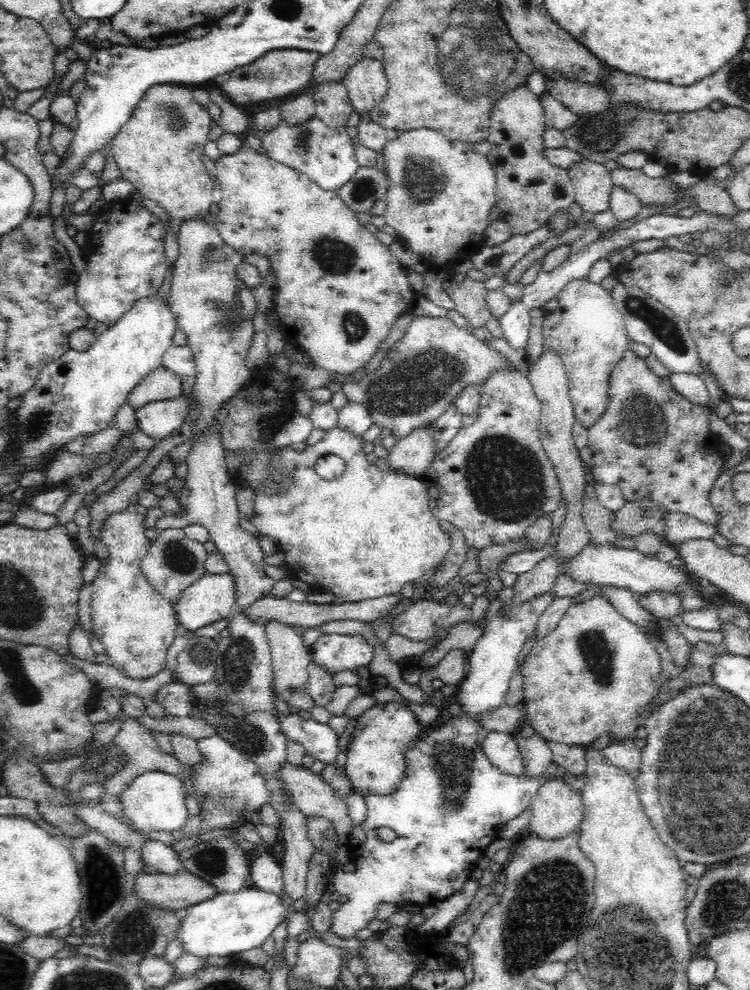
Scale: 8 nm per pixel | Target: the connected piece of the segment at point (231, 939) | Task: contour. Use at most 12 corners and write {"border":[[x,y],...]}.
{"border":[[247,886],[188,907],[176,939],[198,958],[262,946],[285,914]]}

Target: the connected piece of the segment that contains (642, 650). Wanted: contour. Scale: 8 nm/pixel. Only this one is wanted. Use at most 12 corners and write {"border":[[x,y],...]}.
{"border":[[602,594],[520,671],[547,742],[612,743],[657,710],[661,658]]}

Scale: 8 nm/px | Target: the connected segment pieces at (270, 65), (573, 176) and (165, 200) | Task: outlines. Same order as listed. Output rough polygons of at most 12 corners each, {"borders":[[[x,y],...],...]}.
{"borders":[[[267,52],[213,78],[234,104],[291,98],[319,52]],[[580,159],[567,168],[575,201],[595,213],[608,209],[610,171]],[[155,84],[111,140],[123,178],[177,222],[218,194],[213,125],[186,87]]]}

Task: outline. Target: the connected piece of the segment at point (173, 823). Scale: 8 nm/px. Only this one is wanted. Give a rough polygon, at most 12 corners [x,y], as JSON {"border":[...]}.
{"border":[[177,775],[136,776],[120,807],[130,828],[171,832],[186,820]]}

